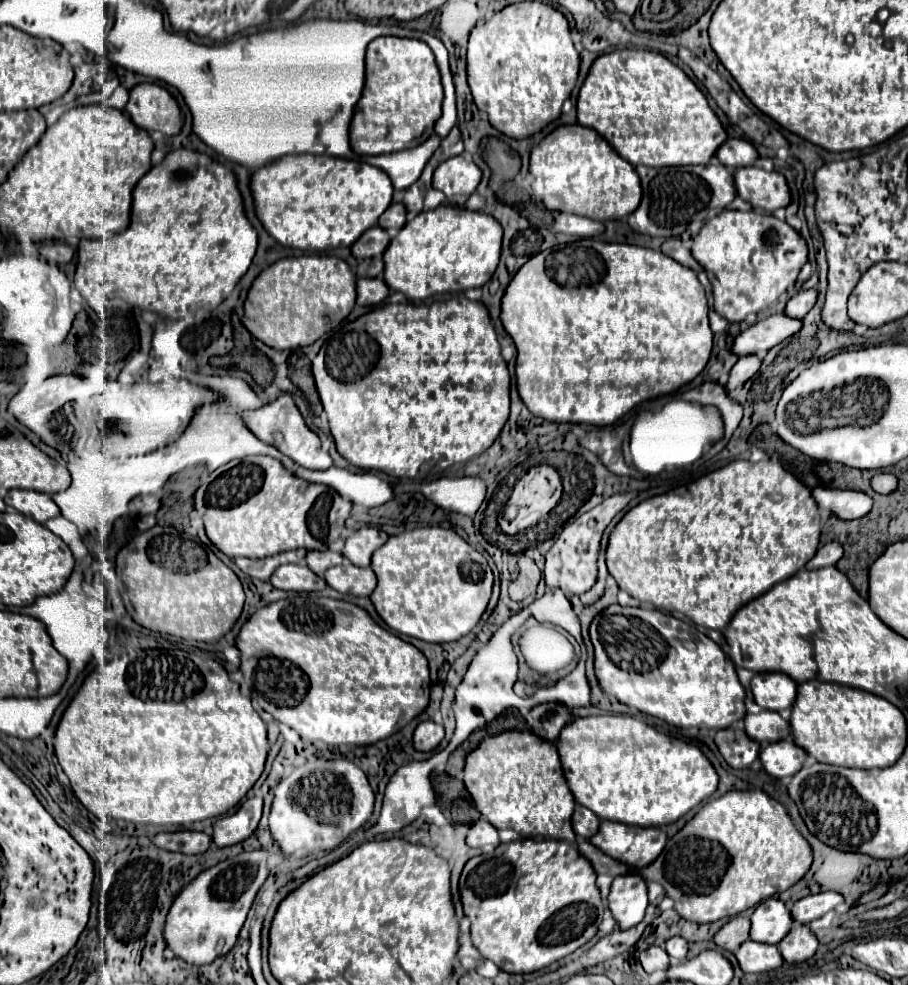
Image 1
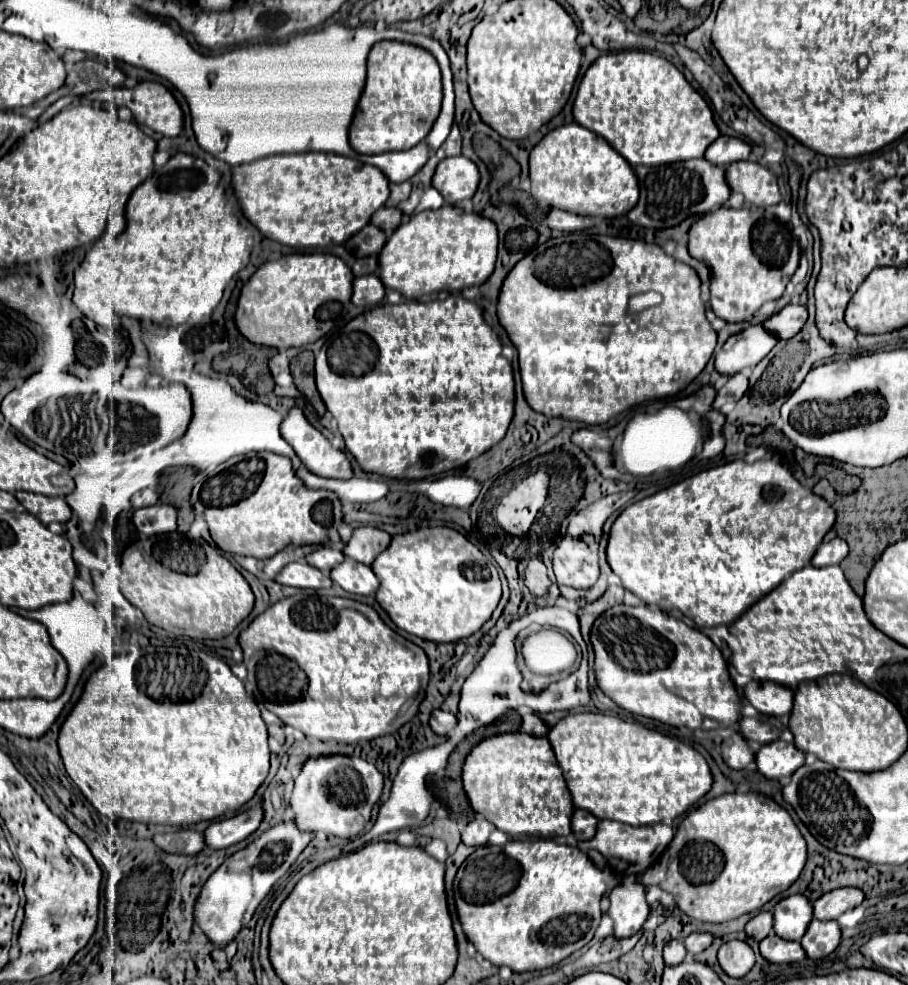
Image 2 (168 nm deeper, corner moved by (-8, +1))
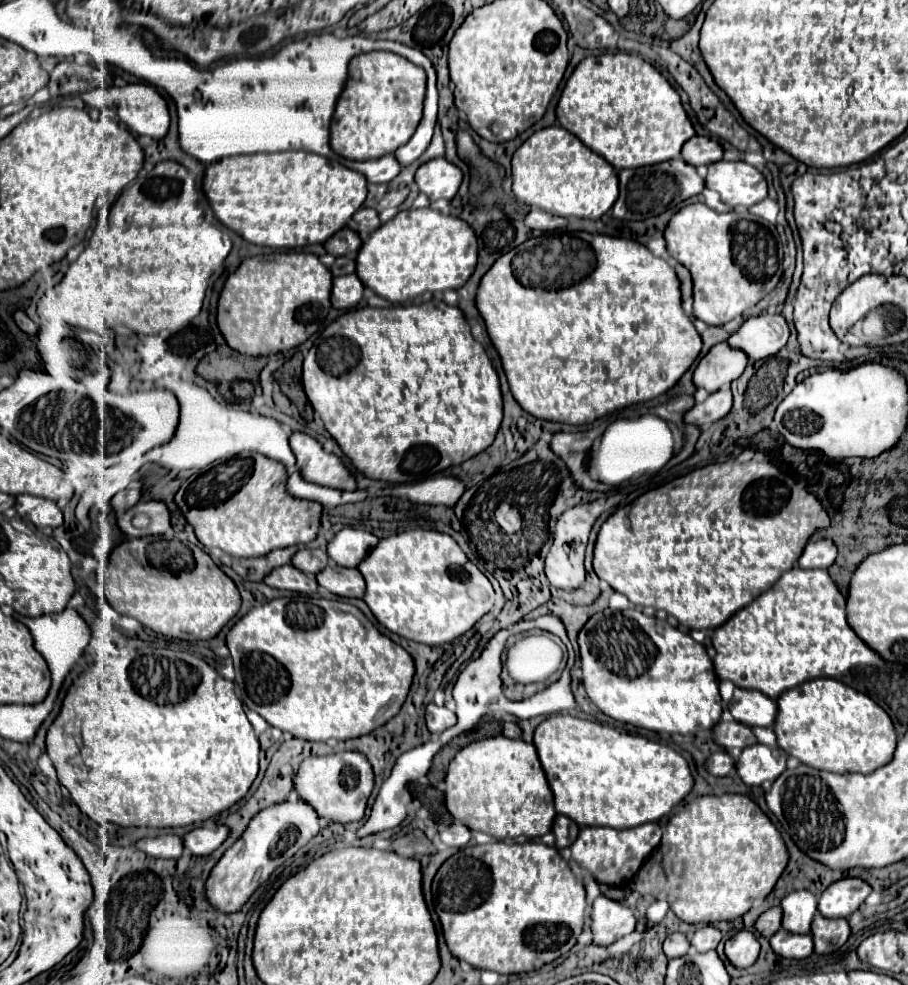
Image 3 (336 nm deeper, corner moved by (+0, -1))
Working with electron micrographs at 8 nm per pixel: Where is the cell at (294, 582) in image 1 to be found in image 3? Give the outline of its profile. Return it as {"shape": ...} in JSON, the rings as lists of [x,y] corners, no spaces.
{"shape":[[[283,565],[273,569],[267,577],[265,583],[269,587],[275,589],[283,589],[283,591],[297,591],[297,593],[315,593],[317,591],[317,583],[315,577],[299,571],[293,565]]]}

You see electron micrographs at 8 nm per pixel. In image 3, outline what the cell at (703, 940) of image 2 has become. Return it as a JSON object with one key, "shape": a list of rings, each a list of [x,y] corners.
{"shape":[[[705,925],[705,927],[701,927],[701,929],[695,931],[695,935],[693,935],[693,939],[691,939],[691,945],[693,945],[697,951],[707,953],[707,951],[715,949],[721,939],[723,939],[723,933],[721,933],[717,927]]]}

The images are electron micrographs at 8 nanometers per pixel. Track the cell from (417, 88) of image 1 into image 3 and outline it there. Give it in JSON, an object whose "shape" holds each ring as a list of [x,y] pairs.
{"shape":[[[371,51],[353,57],[333,113],[337,115],[339,111],[339,123],[331,119],[331,149],[337,155],[355,161],[379,159],[395,153],[415,133],[423,115],[423,99],[425,71],[419,65],[389,51]]]}

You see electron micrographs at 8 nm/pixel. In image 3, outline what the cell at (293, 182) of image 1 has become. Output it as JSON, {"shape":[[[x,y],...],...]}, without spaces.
{"shape":[[[307,151],[255,153],[227,157],[207,165],[203,177],[203,193],[209,199],[215,217],[245,241],[275,249],[295,249],[303,245],[323,243],[335,231],[343,229],[347,219],[363,205],[367,197],[367,179],[357,171],[343,167],[339,161]]]}

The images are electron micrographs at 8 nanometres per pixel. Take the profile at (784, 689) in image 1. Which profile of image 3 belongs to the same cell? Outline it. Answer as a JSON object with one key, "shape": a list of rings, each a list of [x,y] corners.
{"shape":[[[735,689],[729,711],[735,721],[747,727],[771,727],[777,715],[777,705],[773,699],[767,699],[767,695],[759,695],[759,691]]]}

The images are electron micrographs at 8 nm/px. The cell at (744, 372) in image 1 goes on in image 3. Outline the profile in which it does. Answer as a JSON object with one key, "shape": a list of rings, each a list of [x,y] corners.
{"shape":[[[725,389],[725,391],[711,393],[703,403],[695,405],[693,409],[689,409],[689,411],[683,415],[683,421],[705,429],[705,427],[709,427],[711,423],[723,419],[729,411],[731,411],[731,391]]]}

